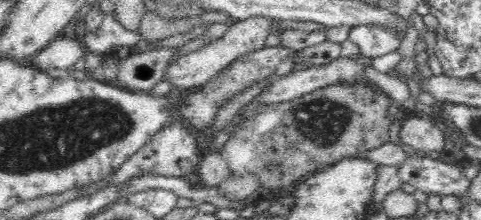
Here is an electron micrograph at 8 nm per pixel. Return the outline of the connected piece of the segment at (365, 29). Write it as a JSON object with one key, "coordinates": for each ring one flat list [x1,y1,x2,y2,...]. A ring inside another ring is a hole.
{"coordinates":[[378,24,358,25,348,32,350,32,348,39,356,43,361,55,366,57,380,57,386,53,394,53,402,43,402,36,394,28]]}

